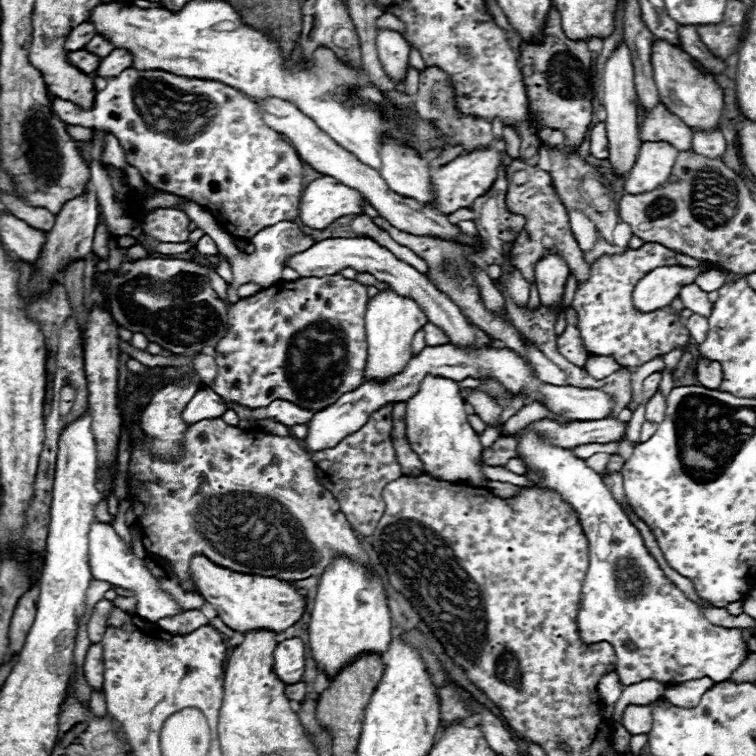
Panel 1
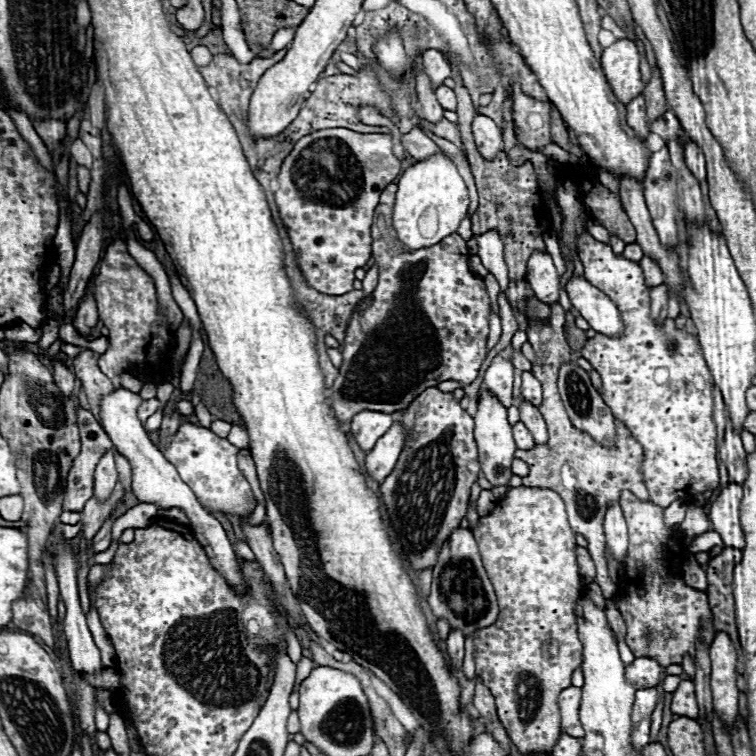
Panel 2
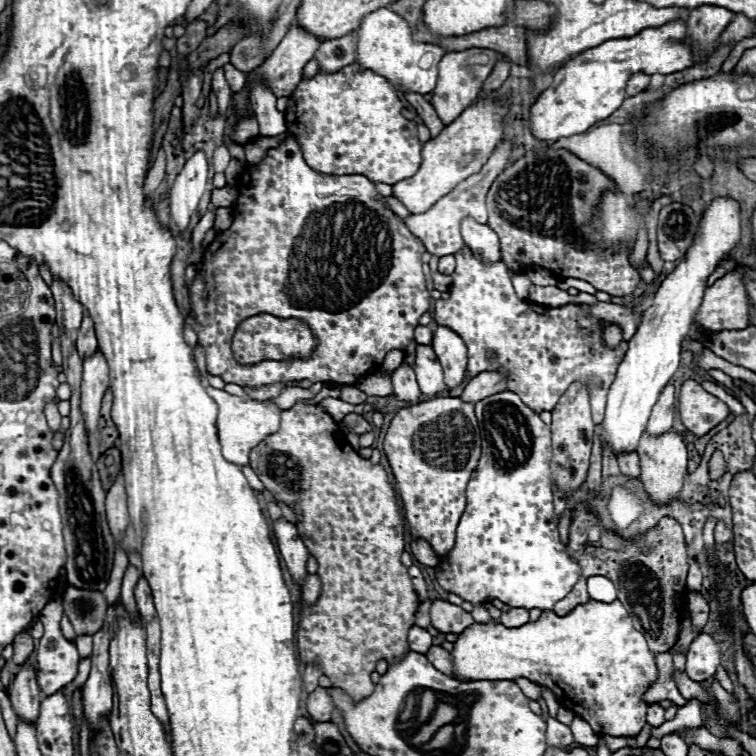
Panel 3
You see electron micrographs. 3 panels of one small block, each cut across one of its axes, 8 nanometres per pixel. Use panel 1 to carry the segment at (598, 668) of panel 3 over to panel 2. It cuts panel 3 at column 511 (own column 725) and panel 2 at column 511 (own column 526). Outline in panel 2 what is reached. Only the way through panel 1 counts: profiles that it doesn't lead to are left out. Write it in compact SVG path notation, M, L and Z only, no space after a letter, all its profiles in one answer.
M482 392L480 400L478 400L478 412L474 416L476 428L474 428L474 436L478 442L478 460L482 466L482 474L488 478L488 482L496 488L496 486L508 486L512 474L512 460L514 460L514 452L516 452L516 444L512 438L512 428L506 420L506 408L494 398L490 396L490 392Z

